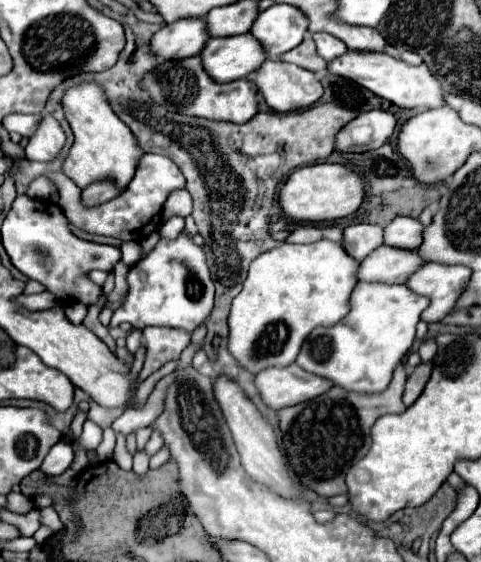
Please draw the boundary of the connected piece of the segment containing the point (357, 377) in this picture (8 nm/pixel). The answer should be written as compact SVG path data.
M358 282L350 294L350 312L334 326L312 330L302 344L296 364L344 390L354 390L358 394L382 392L396 364L410 350L420 312L426 306L428 300L406 290L404 284Z

